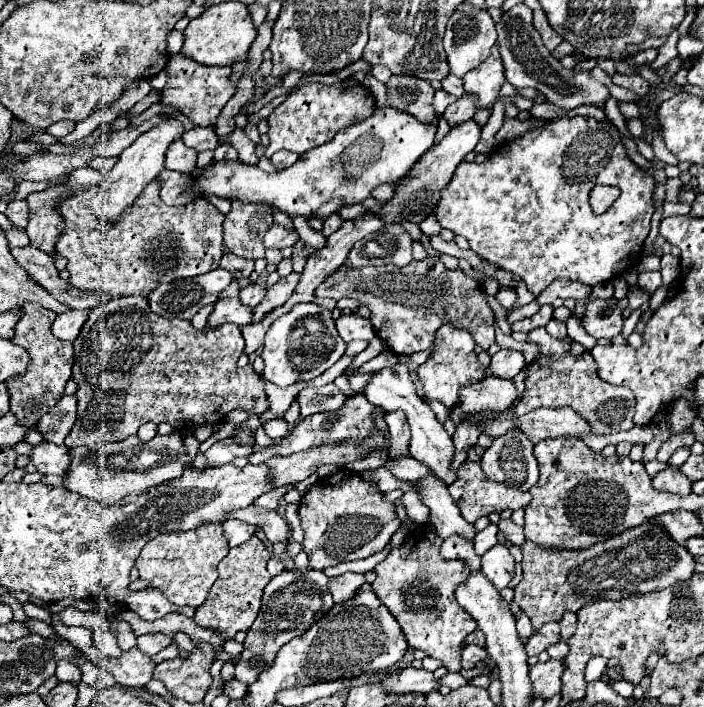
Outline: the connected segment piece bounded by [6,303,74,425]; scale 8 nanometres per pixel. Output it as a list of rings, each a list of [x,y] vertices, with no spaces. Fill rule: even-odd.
[[[24,303],[22,305],[22,319],[16,323],[16,335],[14,335],[14,343],[22,345],[24,349],[28,349],[30,357],[32,357],[32,365],[28,365],[28,373],[20,375],[20,377],[12,377],[12,381],[8,381],[8,391],[10,391],[10,411],[16,415],[18,421],[24,421],[24,425],[36,425],[40,421],[40,417],[56,405],[56,401],[64,395],[64,387],[66,381],[72,375],[72,345],[68,345],[66,341],[60,341],[58,337],[52,337],[50,325],[56,319],[56,313],[44,309],[42,305],[36,303]]]

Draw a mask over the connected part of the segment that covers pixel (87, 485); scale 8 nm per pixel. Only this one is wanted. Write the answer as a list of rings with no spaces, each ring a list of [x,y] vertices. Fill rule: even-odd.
[[[178,431],[170,433],[170,435],[156,435],[152,441],[142,443],[140,437],[132,435],[124,441],[118,443],[108,443],[108,445],[96,445],[94,449],[86,449],[86,447],[74,447],[72,449],[72,477],[64,477],[64,483],[70,491],[94,499],[102,505],[126,505],[128,497],[132,493],[140,495],[144,491],[148,491],[150,487],[156,487],[164,481],[182,477],[184,469],[190,467],[188,461],[188,453],[182,445],[182,437]],[[142,451],[154,451],[162,457],[162,463],[144,469],[140,465],[140,455]]]

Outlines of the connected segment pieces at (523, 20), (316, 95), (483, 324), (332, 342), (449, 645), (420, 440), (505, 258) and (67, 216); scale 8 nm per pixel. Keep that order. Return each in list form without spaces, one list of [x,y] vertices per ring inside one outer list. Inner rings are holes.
[[[524,3],[506,11],[502,21],[496,25],[496,31],[498,31],[500,55],[502,55],[504,69],[506,69],[506,79],[514,87],[518,87],[518,89],[520,87],[534,87],[536,91],[544,93],[552,105],[566,109],[566,111],[576,109],[580,105],[604,107],[604,103],[608,101],[610,89],[604,83],[592,79],[590,71],[564,69],[560,65],[560,61],[552,57],[552,53],[544,47],[540,33],[532,25],[532,9],[526,7]]]
[[[346,79],[336,85],[306,83],[294,89],[292,95],[268,117],[270,145],[264,149],[264,157],[270,159],[280,149],[288,149],[302,155],[308,149],[330,141],[332,135],[336,135],[344,125],[352,125],[352,121],[362,121],[372,113],[374,113],[372,93],[364,85],[354,83],[354,79]]]
[[[426,257],[424,261],[410,261],[406,267],[384,265],[352,269],[342,265],[318,285],[316,297],[332,297],[334,301],[350,297],[366,305],[372,311],[370,321],[376,327],[376,335],[398,355],[428,349],[434,333],[444,323],[468,329],[476,343],[488,351],[494,343],[494,313],[478,285],[480,283],[464,271],[448,271],[438,257]]]
[[[300,303],[290,313],[274,321],[264,339],[264,371],[262,377],[278,387],[288,387],[298,381],[310,381],[330,369],[346,351],[346,343],[334,327],[332,313],[314,303]]]
[[[418,525],[406,535],[400,547],[392,549],[390,555],[374,567],[376,581],[372,589],[396,617],[414,649],[422,649],[428,657],[440,659],[448,671],[458,671],[460,643],[478,627],[454,597],[456,587],[470,577],[470,567],[464,561],[442,559],[440,545],[442,539],[432,525]]]
[[[398,363],[392,369],[382,369],[378,373],[372,373],[370,383],[366,385],[366,399],[372,405],[384,407],[384,411],[396,411],[402,409],[408,417],[410,429],[412,429],[412,439],[410,439],[410,457],[414,457],[416,461],[424,463],[428,469],[432,469],[432,473],[436,473],[436,477],[440,477],[446,485],[452,485],[456,481],[456,473],[452,471],[450,463],[454,457],[454,445],[450,435],[444,431],[442,423],[436,419],[436,415],[432,413],[432,409],[416,395],[416,387],[410,379],[410,373],[406,369],[406,365]]]
[[[558,117],[500,145],[480,165],[460,163],[452,177],[452,185],[442,193],[442,201],[436,207],[436,219],[444,229],[462,235],[478,257],[518,275],[536,297],[560,277],[598,285],[622,275],[638,259],[644,239],[648,237],[654,213],[652,193],[654,177],[628,159],[620,133],[612,123],[596,121],[592,117]],[[596,185],[620,189],[620,197],[604,215],[594,215],[588,203],[590,191]]]
[[[154,179],[132,203],[132,207],[126,209],[124,217],[116,223],[110,221],[98,221],[96,213],[90,207],[90,199],[96,195],[98,187],[80,189],[74,195],[66,197],[58,205],[58,213],[64,219],[64,233],[58,237],[56,253],[68,259],[68,271],[70,271],[70,283],[78,285],[80,289],[102,289],[112,293],[112,297],[124,297],[124,295],[148,295],[152,289],[156,289],[160,283],[170,283],[182,277],[196,277],[208,271],[214,271],[222,257],[222,223],[224,213],[220,213],[214,205],[210,205],[206,199],[190,201],[182,207],[168,207],[160,199],[160,181]]]

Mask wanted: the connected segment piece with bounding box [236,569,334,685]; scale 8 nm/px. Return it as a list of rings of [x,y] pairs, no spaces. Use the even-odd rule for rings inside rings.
[[[282,571],[276,575],[264,589],[262,595],[262,607],[254,621],[254,625],[248,631],[248,637],[244,641],[244,653],[240,657],[240,663],[236,665],[236,679],[250,685],[256,681],[260,671],[268,669],[272,665],[278,649],[292,641],[294,637],[306,633],[318,619],[332,609],[334,601],[328,593],[328,577],[322,571],[306,571],[306,573],[294,573],[294,571]]]

